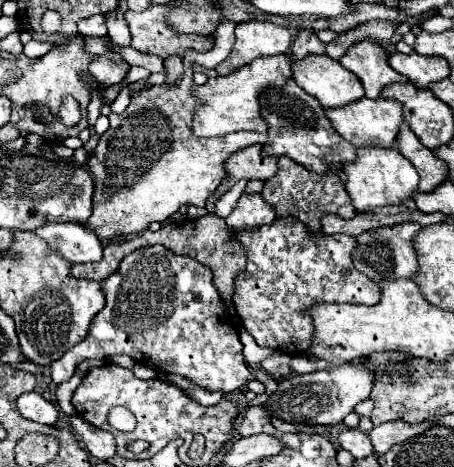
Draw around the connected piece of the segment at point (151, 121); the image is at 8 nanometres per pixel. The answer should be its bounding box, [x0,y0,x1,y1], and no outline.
[82,21,266,241]

